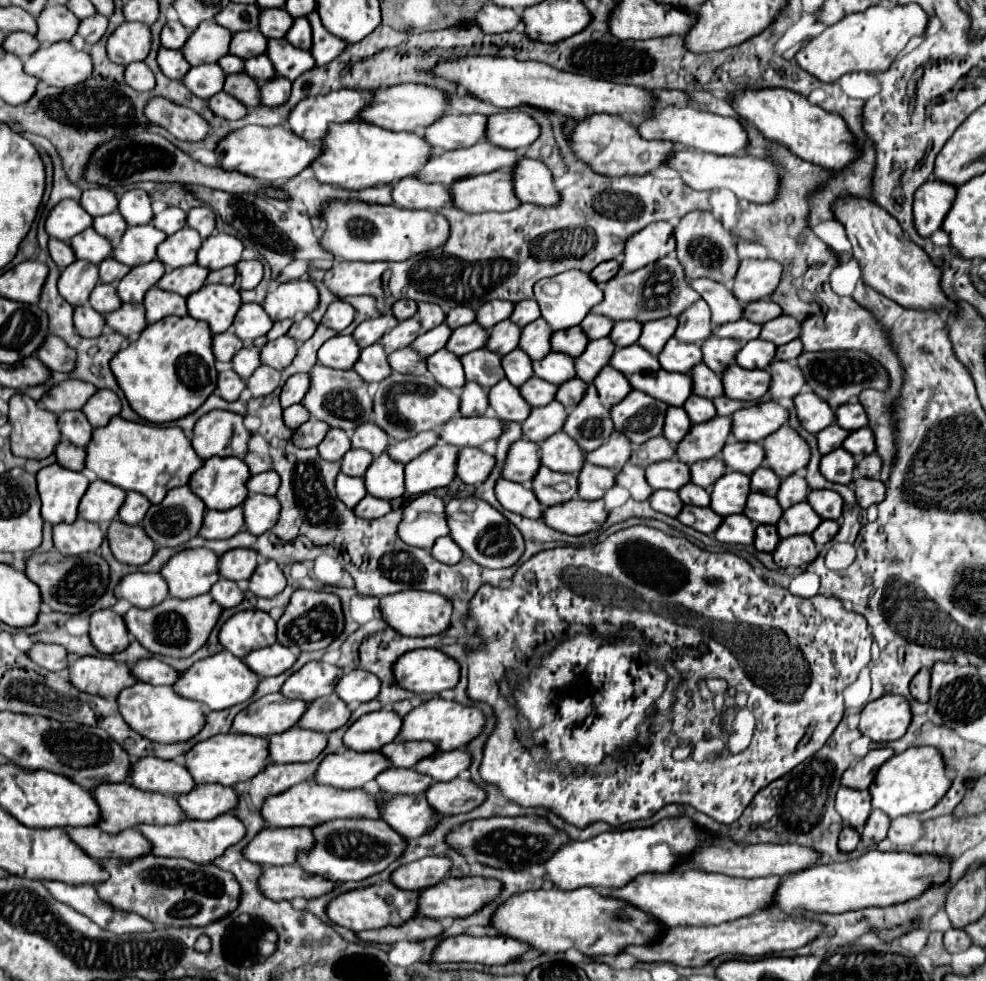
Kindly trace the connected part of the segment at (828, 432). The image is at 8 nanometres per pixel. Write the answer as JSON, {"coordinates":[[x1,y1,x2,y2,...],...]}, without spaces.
{"coordinates":[[831,424,831,426,823,428,823,432,815,434,817,436,817,448,819,448,819,452,827,454,827,452,839,448,843,444,843,440,847,438,847,434,849,432,843,430,841,426,837,426,837,424]]}

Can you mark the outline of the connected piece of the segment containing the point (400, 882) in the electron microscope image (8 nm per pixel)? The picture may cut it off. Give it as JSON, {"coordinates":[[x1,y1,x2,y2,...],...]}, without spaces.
{"coordinates":[[423,858,405,866,399,866,395,872,391,872,391,882,401,888,401,890,409,890,409,892,417,892,423,890,427,886,437,884,439,880,443,880,447,876,451,868,451,860,449,858]]}

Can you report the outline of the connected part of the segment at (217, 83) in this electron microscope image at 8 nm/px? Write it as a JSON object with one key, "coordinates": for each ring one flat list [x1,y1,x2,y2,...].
{"coordinates":[[203,64,199,68,189,68,187,76,183,76,183,84,199,98,207,100,213,94,223,90,223,80,225,72,217,64]]}

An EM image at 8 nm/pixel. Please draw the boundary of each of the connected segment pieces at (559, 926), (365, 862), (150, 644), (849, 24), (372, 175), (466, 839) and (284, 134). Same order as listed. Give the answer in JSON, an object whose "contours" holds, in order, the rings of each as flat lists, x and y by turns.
{"contours":[[[551,888,551,890,527,890,523,894,515,894,497,906,497,912,491,916,491,928,495,928,499,936,509,934,511,938,527,944,533,950,565,952,569,948,575,948,585,956,619,954,629,944,653,942,661,932,661,924,655,922,645,912,641,912,639,908,625,904,621,900,611,900,593,888,579,888,579,890,571,890,571,892]],[[367,818,331,820,327,824,315,826,313,832,315,832,315,844,311,846,311,852,299,852,297,864,303,870,319,874,333,882,363,880,371,874,377,874,385,870,405,850,403,836,397,834,383,820,367,820]],[[203,594,187,600,165,598,161,604,149,610,131,608,123,618,129,634,137,642,141,642,149,652,171,656,171,658,187,658,207,642,213,626,217,624,219,614,221,614,221,606,209,594]],[[919,4,881,8,871,6,865,12,845,16,833,26,827,26,819,36,811,38,797,54,797,64,821,82,835,82,847,72,875,72,887,70,899,56,905,44,915,34,923,34,927,28,927,14]],[[353,120,335,124,327,130,321,140,323,156,315,160,313,174,319,182,343,188,343,190,363,190,375,186,379,182,393,184,405,176,413,176,431,156,431,146,419,136,411,132,391,132,381,126]],[[537,816,469,820,447,834,447,846,455,848,461,856,493,868,511,870,521,870,529,864,543,864,565,842,569,842,569,836,565,832,557,832,545,818]],[[245,126,245,128,229,132,223,140,219,140,219,144,215,148,219,168,231,170,231,172,241,172,255,180,263,180,271,186,279,186,279,184,287,182,289,178,297,176,319,154,321,154,321,148,317,144,295,136,285,126,273,126,273,128]]]}

